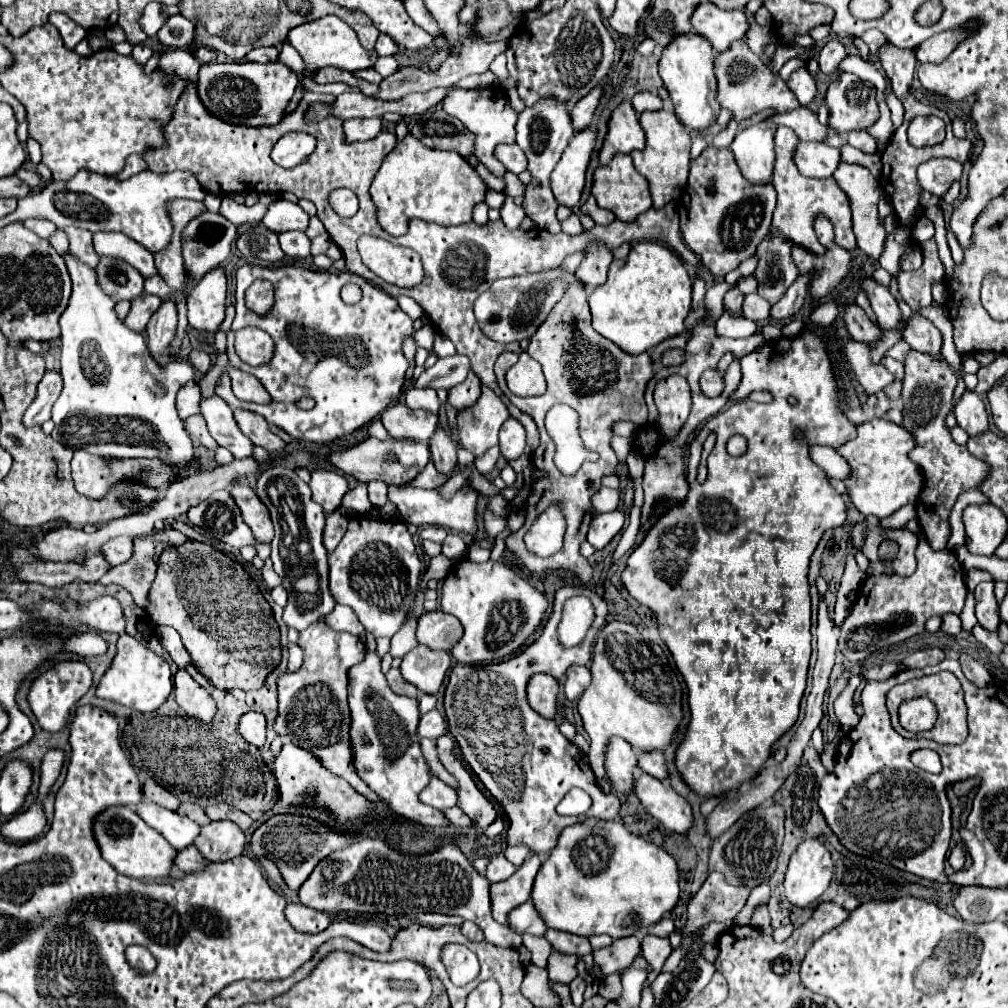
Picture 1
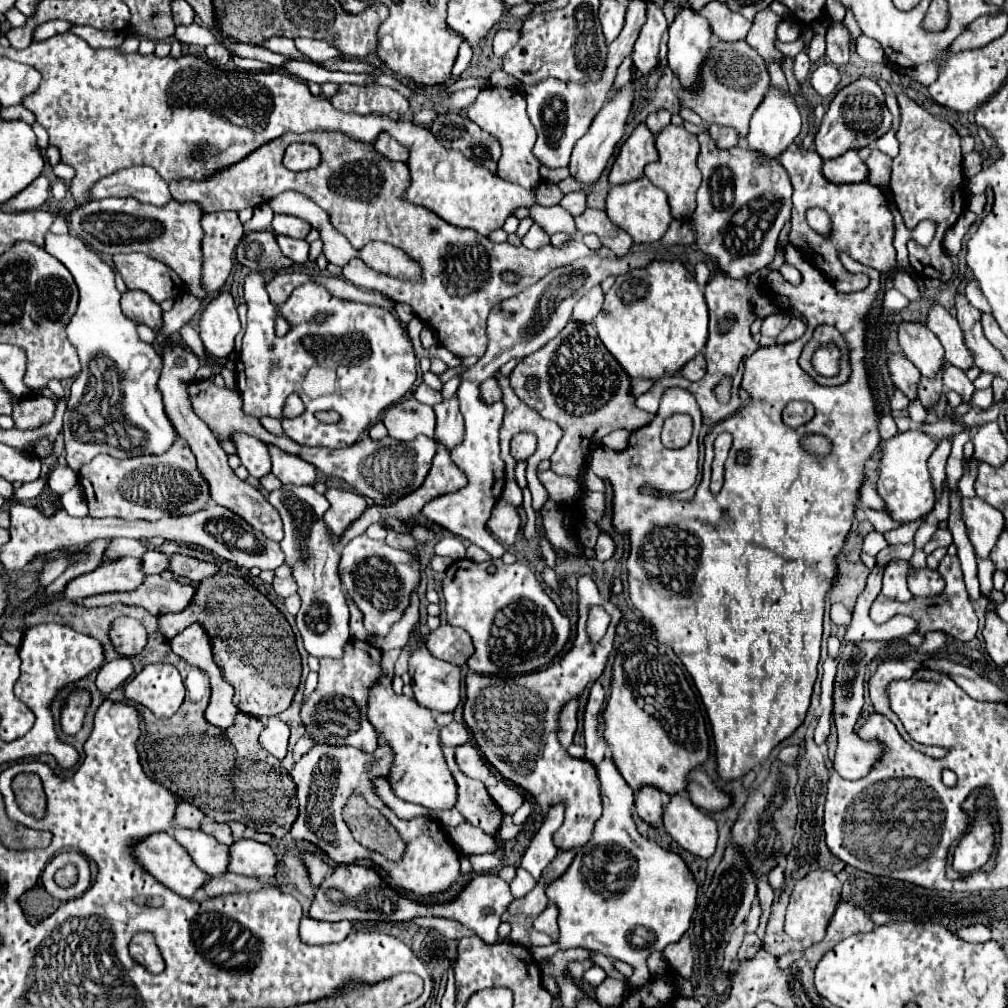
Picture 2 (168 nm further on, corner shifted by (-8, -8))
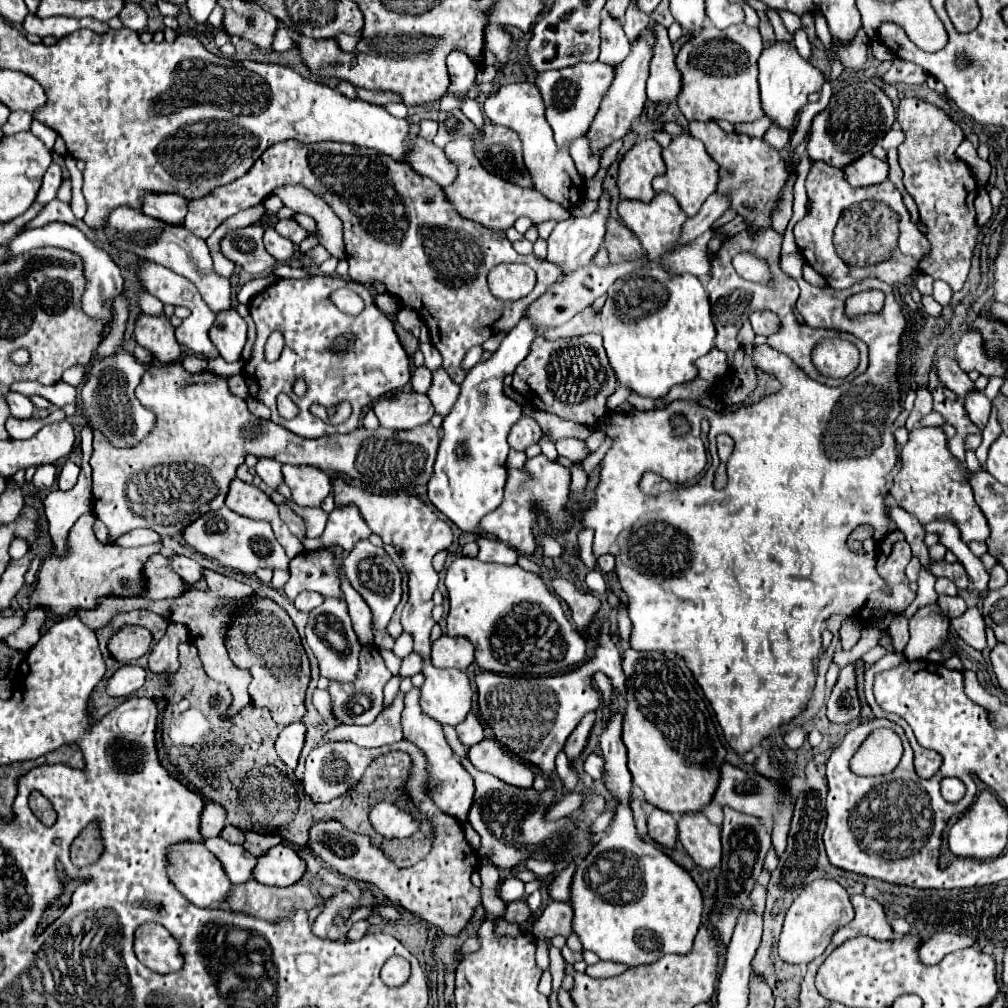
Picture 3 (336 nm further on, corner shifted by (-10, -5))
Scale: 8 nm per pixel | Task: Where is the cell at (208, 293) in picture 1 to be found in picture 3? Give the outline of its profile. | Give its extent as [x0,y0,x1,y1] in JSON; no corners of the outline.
[210,308,246,362]

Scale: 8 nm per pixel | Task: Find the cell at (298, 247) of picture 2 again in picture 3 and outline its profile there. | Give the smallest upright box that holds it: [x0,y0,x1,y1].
[264,228,296,262]

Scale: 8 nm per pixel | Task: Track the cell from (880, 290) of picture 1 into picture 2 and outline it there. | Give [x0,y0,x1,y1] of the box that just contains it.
[900,323,944,379]

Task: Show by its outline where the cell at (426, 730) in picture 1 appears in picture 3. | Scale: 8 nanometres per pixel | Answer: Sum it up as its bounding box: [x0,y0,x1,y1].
[456,712,486,748]

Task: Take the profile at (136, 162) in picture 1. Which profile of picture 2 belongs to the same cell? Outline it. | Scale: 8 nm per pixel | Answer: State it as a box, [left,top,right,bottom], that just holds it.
[90,167,172,207]

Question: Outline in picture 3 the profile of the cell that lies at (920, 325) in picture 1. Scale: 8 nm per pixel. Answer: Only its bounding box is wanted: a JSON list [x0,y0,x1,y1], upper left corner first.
[962,390,992,428]

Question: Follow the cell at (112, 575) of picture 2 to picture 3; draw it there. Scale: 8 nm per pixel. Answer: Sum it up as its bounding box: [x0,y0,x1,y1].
[142,554,186,600]

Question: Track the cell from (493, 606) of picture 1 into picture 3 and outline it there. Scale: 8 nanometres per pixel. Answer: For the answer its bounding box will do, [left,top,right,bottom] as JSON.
[444,556,586,676]

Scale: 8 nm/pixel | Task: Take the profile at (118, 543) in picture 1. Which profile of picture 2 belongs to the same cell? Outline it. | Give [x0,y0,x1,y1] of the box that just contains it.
[144,549,170,575]

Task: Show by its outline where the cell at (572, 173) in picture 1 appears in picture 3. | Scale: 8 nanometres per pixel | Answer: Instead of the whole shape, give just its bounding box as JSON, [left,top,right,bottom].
[588,28,652,154]

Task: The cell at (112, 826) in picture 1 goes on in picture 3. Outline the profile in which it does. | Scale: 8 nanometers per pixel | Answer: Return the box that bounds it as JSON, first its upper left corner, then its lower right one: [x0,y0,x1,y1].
[166,842,232,908]

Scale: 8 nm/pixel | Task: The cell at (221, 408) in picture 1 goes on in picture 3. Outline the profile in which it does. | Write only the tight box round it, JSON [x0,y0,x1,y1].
[256,458,282,488]

